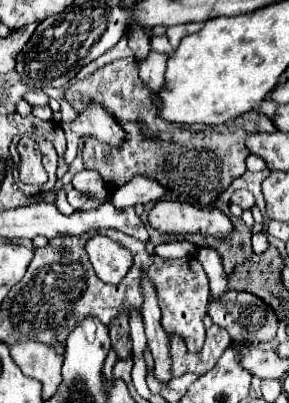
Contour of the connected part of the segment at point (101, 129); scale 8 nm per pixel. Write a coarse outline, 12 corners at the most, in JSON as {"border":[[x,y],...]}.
{"border":[[100,105],[88,107],[64,127],[66,165],[76,157],[78,141],[94,135],[114,147],[122,145],[124,129]]}

